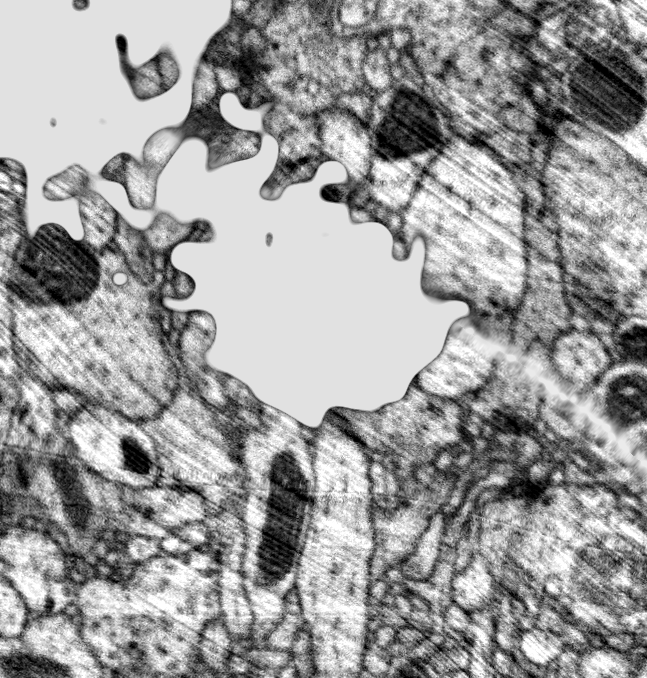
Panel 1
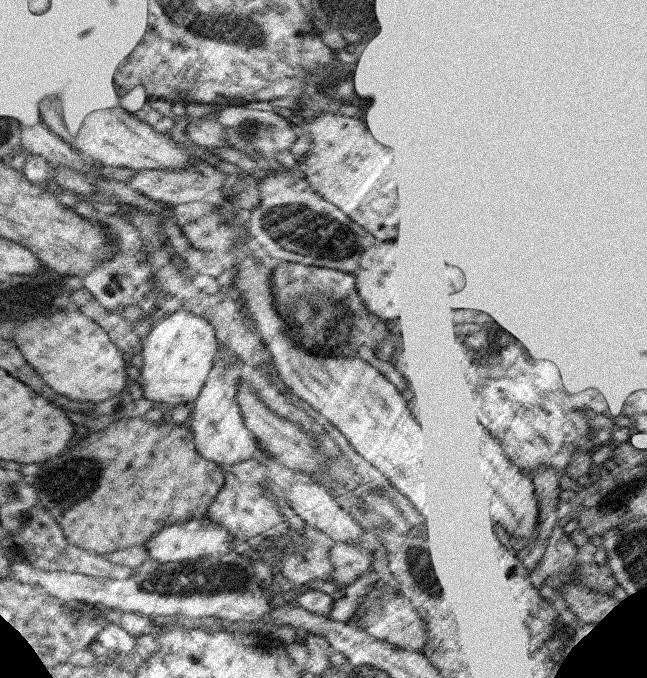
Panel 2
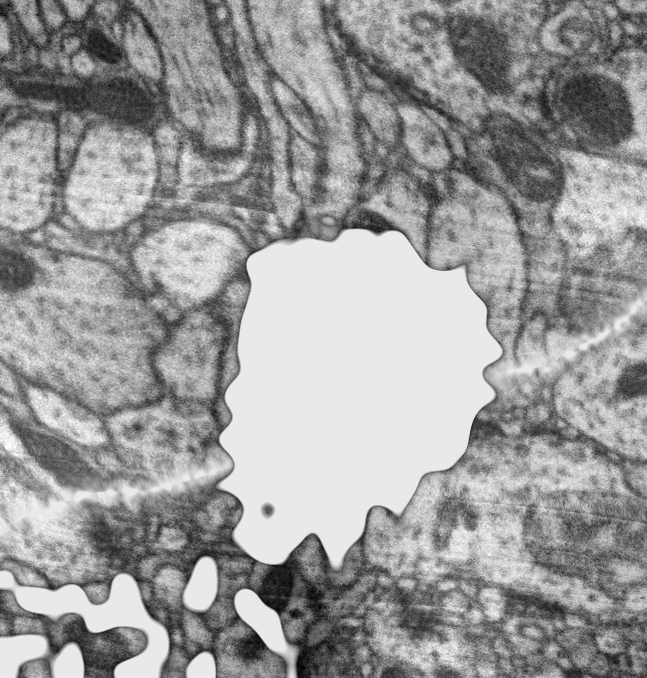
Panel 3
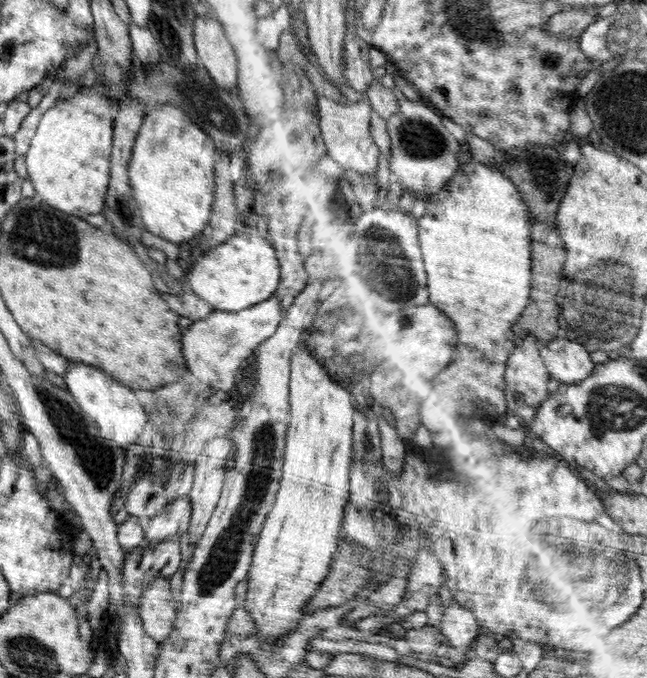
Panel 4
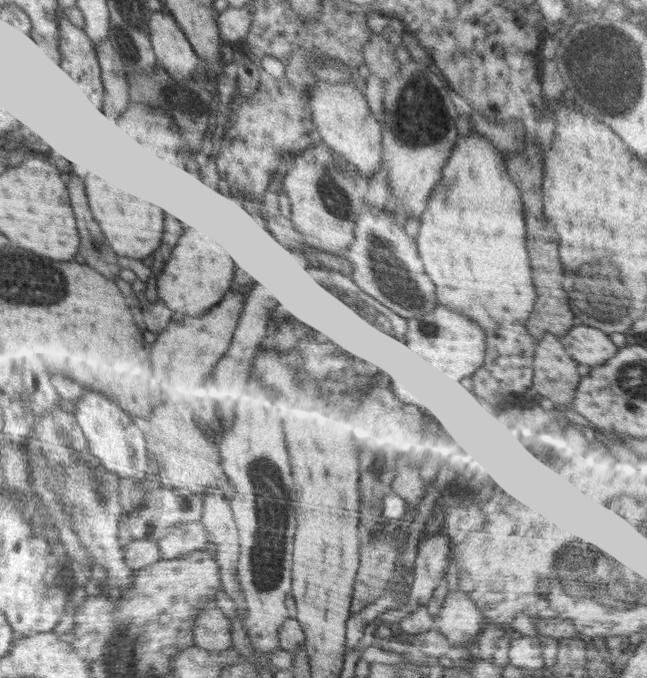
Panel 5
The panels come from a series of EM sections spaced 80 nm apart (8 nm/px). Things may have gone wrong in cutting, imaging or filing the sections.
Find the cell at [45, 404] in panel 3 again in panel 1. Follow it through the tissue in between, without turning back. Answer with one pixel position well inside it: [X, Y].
[109, 445]

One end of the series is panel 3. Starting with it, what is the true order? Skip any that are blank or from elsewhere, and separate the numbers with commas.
3, 2, 4, 5, 1

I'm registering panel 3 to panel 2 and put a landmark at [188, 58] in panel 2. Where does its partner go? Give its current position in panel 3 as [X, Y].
[411, 31]

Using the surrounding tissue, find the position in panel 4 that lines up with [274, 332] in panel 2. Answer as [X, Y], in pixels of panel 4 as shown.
[311, 327]

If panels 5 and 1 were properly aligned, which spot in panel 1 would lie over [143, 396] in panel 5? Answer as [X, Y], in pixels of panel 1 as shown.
[148, 397]

